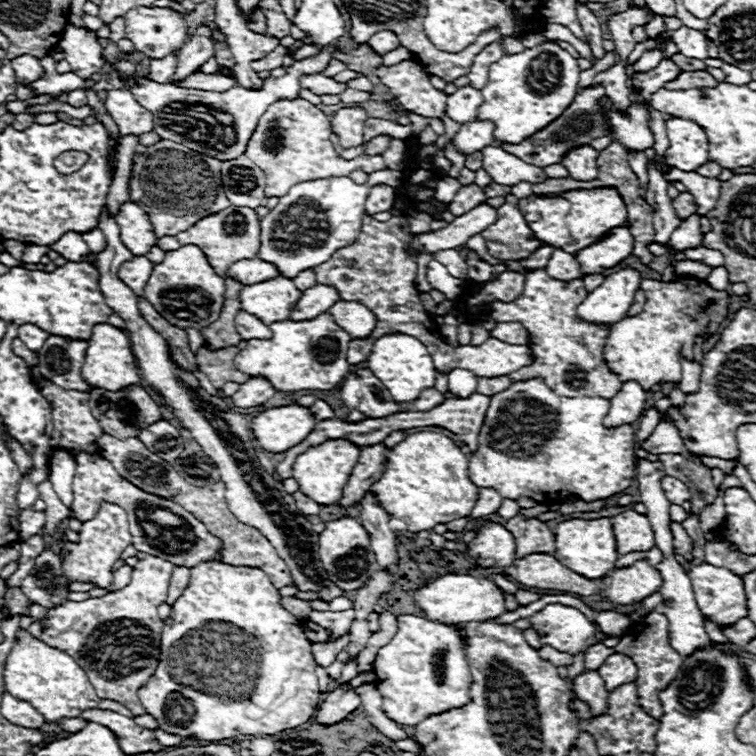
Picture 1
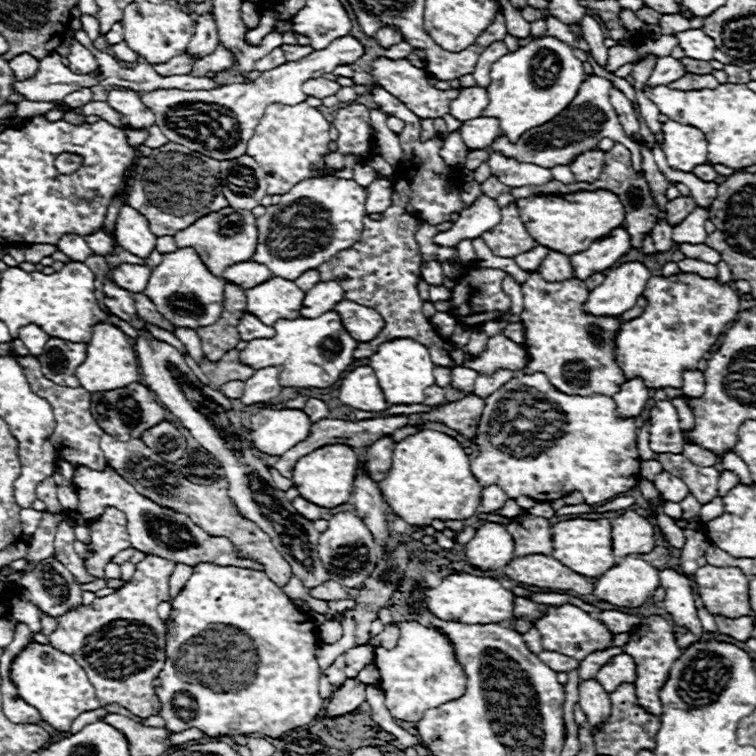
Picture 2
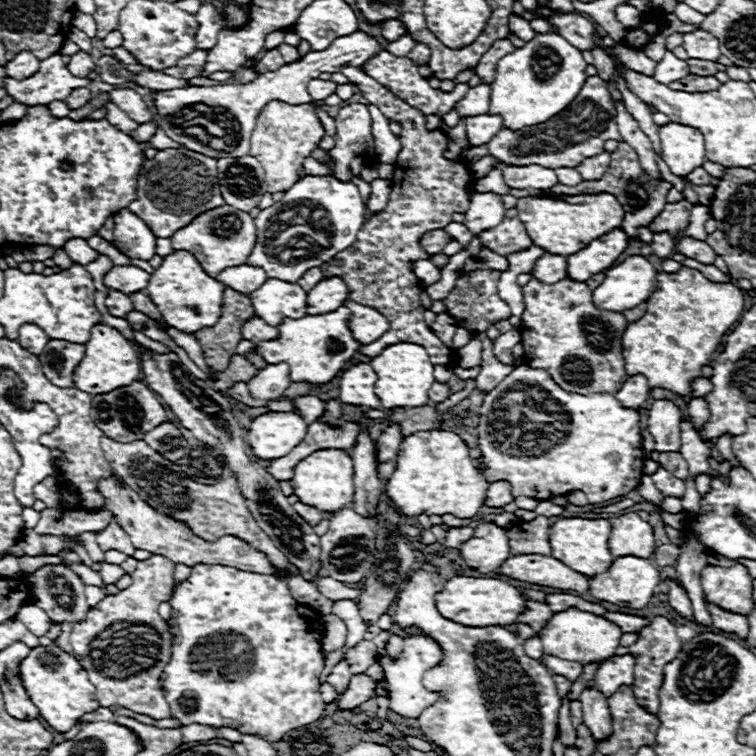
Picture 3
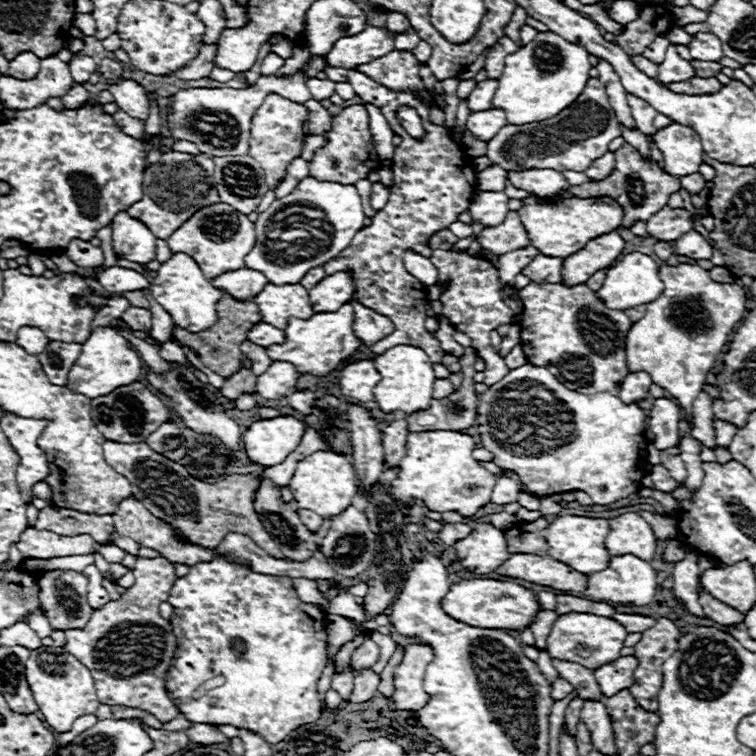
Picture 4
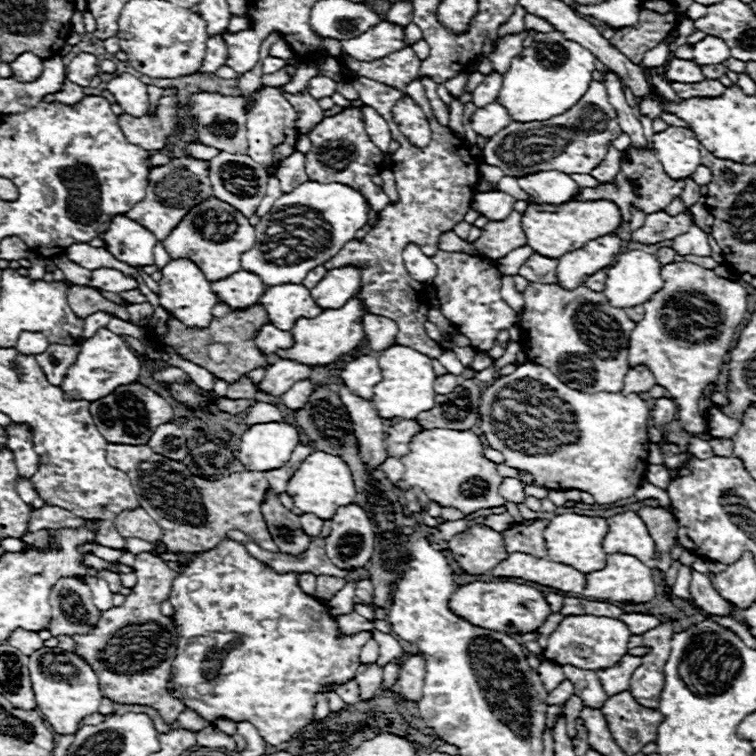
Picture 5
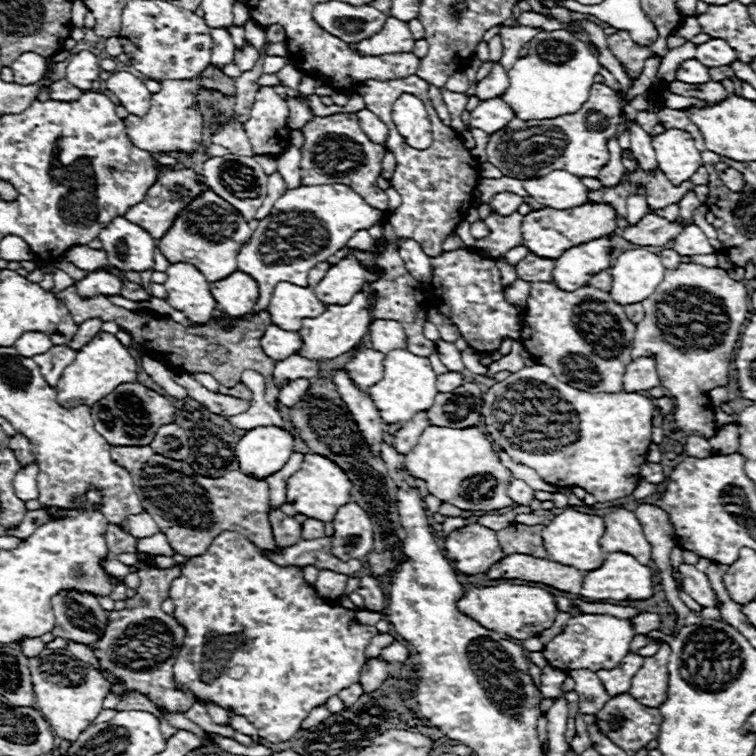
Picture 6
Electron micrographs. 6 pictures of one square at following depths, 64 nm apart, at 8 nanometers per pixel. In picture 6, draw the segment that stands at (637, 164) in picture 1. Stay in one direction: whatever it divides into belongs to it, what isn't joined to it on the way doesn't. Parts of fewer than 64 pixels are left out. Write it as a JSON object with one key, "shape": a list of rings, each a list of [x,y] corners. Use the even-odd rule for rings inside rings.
{"shape":[[[594,84],[590,88],[588,100],[582,104],[582,110],[578,110],[574,114],[564,114],[564,116],[550,118],[550,120],[528,120],[528,122],[512,118],[512,122],[508,126],[490,134],[490,142],[486,148],[488,162],[494,164],[496,168],[500,168],[504,176],[512,176],[518,180],[538,178],[542,174],[548,174],[550,170],[566,170],[574,176],[596,178],[598,170],[608,162],[606,142],[608,142],[608,138],[612,138],[618,132],[618,124],[620,124],[620,110],[618,110],[618,118],[616,118],[616,112],[612,110],[614,104],[620,106],[620,96],[616,96],[616,92],[612,88],[608,88],[606,84]]]}

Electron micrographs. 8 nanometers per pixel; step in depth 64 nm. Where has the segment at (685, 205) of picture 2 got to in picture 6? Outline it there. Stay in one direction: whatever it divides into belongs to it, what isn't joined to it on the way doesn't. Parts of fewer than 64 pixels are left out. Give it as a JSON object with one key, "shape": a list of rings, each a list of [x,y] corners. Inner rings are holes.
{"shape":[[[646,214],[636,226],[628,226],[624,230],[624,238],[632,244],[640,246],[664,246],[668,240],[672,240],[678,232],[682,232],[686,226],[676,222],[670,222],[656,214]]]}

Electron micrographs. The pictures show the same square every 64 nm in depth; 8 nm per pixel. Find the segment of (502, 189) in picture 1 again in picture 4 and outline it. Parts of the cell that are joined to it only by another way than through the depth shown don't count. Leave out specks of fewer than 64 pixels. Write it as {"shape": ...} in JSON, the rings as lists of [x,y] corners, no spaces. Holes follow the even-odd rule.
{"shape":[[[490,166],[484,172],[476,174],[478,190],[504,190],[506,188],[506,170],[500,166]]]}

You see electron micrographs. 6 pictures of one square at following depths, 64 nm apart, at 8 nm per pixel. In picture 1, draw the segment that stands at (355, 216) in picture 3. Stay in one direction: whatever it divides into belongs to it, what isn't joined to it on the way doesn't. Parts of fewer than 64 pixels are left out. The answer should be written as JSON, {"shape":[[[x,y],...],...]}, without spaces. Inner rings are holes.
{"shape":[[[386,169],[371,173],[364,184],[354,184],[348,176],[330,176],[292,186],[290,192],[280,198],[278,206],[260,220],[262,246],[258,256],[274,262],[286,278],[294,278],[294,274],[326,262],[334,250],[358,238],[370,188],[379,184],[395,188],[401,182],[400,171]]]}

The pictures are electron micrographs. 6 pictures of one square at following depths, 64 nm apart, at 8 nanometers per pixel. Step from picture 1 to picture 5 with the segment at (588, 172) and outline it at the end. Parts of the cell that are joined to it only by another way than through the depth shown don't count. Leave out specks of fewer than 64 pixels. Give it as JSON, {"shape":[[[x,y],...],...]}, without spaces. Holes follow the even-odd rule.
{"shape":[[[611,145],[606,158],[590,172],[590,176],[596,178],[598,182],[610,182],[610,178],[614,178],[614,174],[618,174],[618,170],[620,170],[620,150],[616,150]]]}

